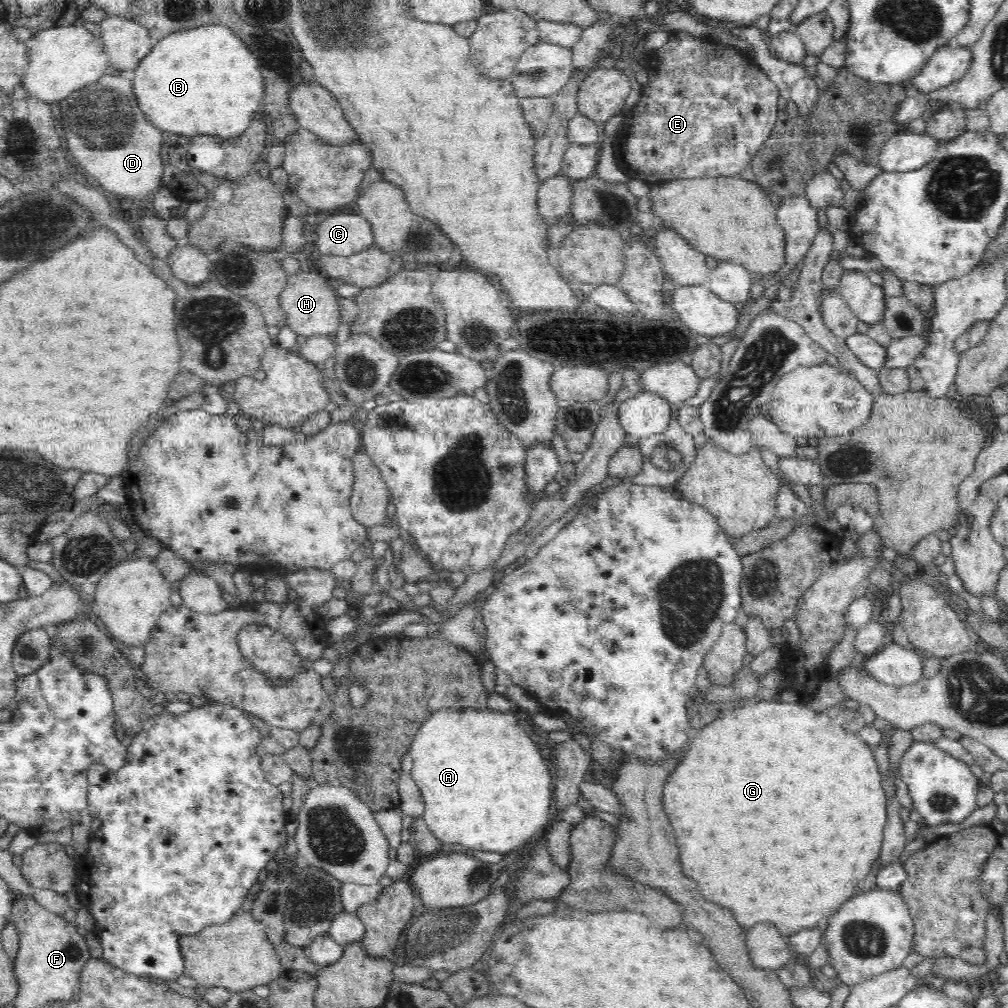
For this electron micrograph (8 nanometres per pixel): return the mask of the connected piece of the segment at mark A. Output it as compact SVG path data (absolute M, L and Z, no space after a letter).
M472 707L462 710L454 708L437 710L431 714L431 717L426 722L423 722L423 725L416 732L409 753L413 760L413 767L410 773L414 781L418 783L420 791L422 791L422 798L424 799L423 820L428 825L430 832L436 835L436 838L440 839L442 844L461 844L470 849L478 848L488 852L506 854L542 834L552 821L552 816L554 815L552 808L554 788L552 787L550 769L548 769L546 760L540 754L537 745L523 732L517 710L513 712L499 712L488 708L472 709Z

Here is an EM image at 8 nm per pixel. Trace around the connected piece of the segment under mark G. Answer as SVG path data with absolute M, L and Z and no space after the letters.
M756 702L744 705L744 708L731 709L718 716L712 724L702 727L698 736L689 744L686 756L681 757L677 767L667 778L662 792L662 806L672 822L676 842L680 846L682 870L688 878L694 878L706 896L706 900L726 906L734 913L738 924L744 929L758 922L774 922L783 935L809 929L822 918L829 918L848 900L854 896L854 888L860 880L868 876L872 864L876 862L882 846L882 830L886 824L886 794L882 789L880 771L876 767L873 748L856 732L847 731L832 722L825 713L816 713L806 704L784 702Z

